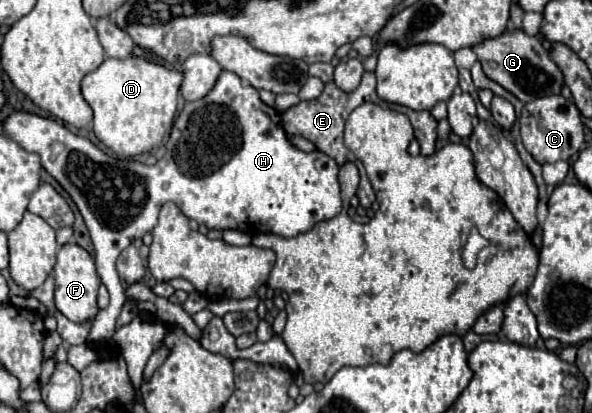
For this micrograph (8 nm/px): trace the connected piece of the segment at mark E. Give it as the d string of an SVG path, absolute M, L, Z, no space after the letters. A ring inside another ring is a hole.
M365 72L359 88L355 88L353 92L345 92L345 90L341 90L335 82L327 82L327 84L325 84L325 90L323 90L323 94L321 94L319 98L309 100L309 102L299 102L297 106L291 106L289 110L283 112L283 128L285 128L287 134L295 134L295 136L303 136L303 138L311 140L311 142L317 146L317 150L321 150L321 152L325 152L327 156L331 156L337 164L345 164L347 160L355 162L357 168L359 168L359 172L361 172L361 184L359 184L359 190L357 190L357 198L359 198L359 202L361 202L363 208L371 208L371 204L375 202L375 194L373 194L371 182L367 180L367 174L365 174L365 170L363 170L363 164L361 164L355 156L351 156L351 154L345 150L345 146L343 146L345 120L349 118L349 114L351 114L357 106L361 106L361 104L365 104L365 102L373 102L373 104L379 104L379 106L389 106L389 104L385 104L385 102L377 96L377 92L375 92L375 74L373 74L373 72Z

